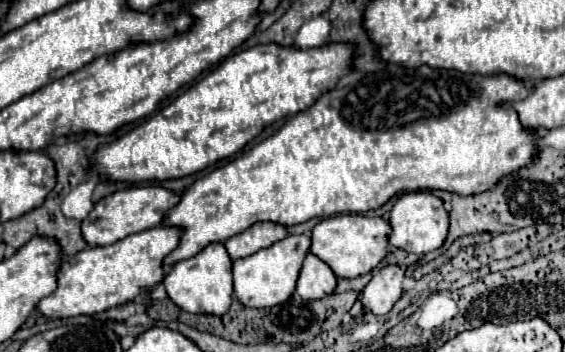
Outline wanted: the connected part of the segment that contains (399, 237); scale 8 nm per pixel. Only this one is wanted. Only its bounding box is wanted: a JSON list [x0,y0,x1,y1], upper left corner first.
[389,192,449,254]

